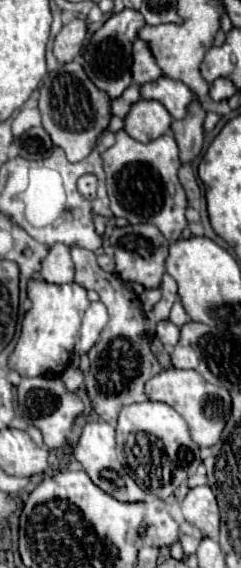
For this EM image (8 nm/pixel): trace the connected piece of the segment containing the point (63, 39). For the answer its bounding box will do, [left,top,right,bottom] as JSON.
[54,19,86,65]

